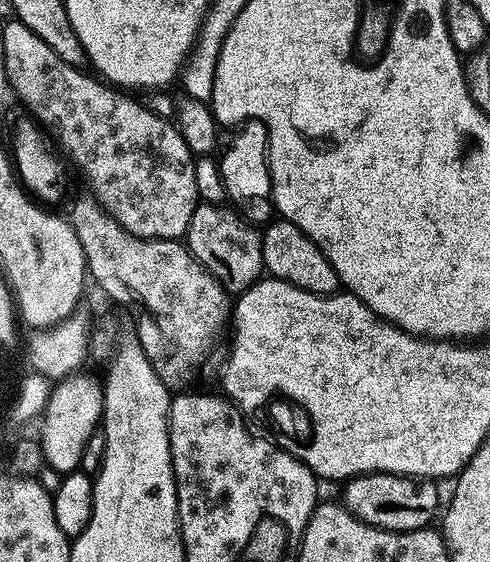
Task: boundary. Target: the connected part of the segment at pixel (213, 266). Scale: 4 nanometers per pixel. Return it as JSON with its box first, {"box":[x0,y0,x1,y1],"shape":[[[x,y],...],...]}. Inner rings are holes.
{"box":[183,203,266,282],"shape":[[[198,203],[191,214],[189,229],[185,231],[183,240],[196,260],[201,263],[210,274],[222,282],[229,280],[245,280],[256,282],[262,279],[266,271],[264,254],[261,249],[262,237],[253,228],[252,223],[246,222],[236,211],[221,212],[216,204]]]}

